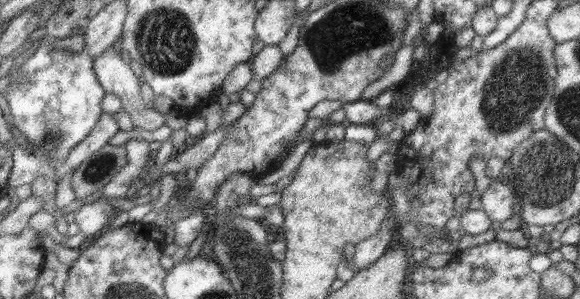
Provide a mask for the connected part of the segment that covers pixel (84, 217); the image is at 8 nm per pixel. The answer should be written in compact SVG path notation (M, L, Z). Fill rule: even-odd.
M102 198L90 204L83 204L74 211L74 222L89 240L95 238L108 226L108 222L116 215L110 199Z

